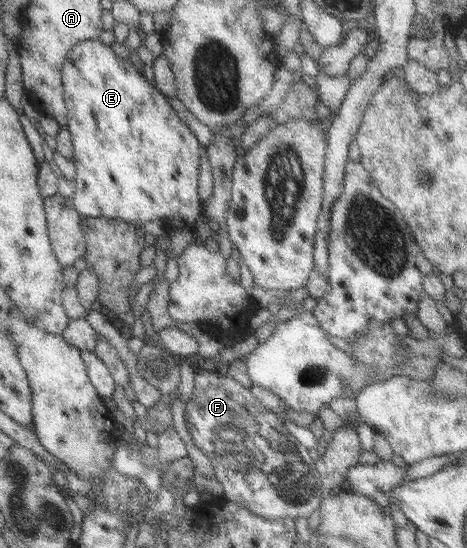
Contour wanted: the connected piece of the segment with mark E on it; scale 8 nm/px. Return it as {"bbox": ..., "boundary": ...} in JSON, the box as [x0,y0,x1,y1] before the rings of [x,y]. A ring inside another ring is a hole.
{"bbox":[61,40,203,230],"boundary":[[[86,40],[73,45],[67,53],[66,59],[61,67],[61,85],[63,88],[63,102],[66,108],[66,125],[71,139],[71,148],[73,165],[76,176],[73,179],[74,191],[69,200],[71,201],[74,211],[81,217],[94,217],[116,219],[136,227],[148,223],[148,221],[166,221],[172,230],[189,228],[192,229],[196,219],[203,215],[202,204],[196,193],[196,181],[198,173],[198,158],[201,144],[190,133],[186,124],[175,114],[172,106],[164,99],[155,87],[150,85],[143,78],[129,58],[120,58],[110,46],[106,46],[100,40]]]}

